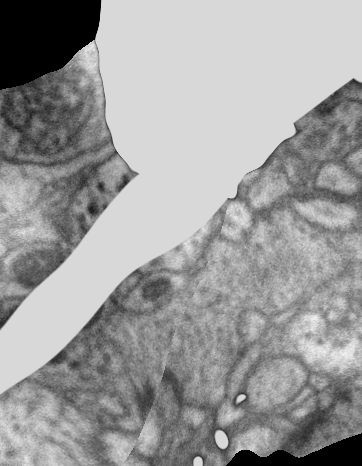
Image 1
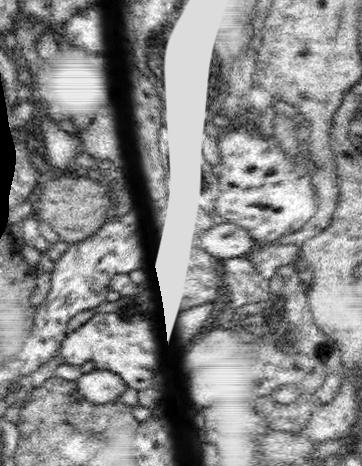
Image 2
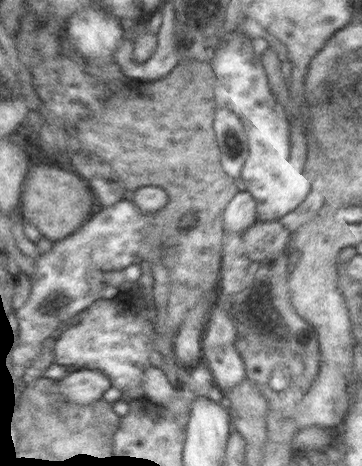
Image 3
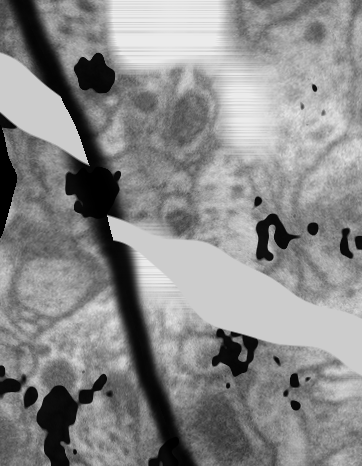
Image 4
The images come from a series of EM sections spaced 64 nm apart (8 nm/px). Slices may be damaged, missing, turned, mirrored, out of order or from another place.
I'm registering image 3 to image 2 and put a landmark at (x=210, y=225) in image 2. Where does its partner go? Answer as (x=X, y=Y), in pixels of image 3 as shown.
(x=234, y=196)

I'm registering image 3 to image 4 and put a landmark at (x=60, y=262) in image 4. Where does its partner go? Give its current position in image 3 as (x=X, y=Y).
(x=62, y=175)

